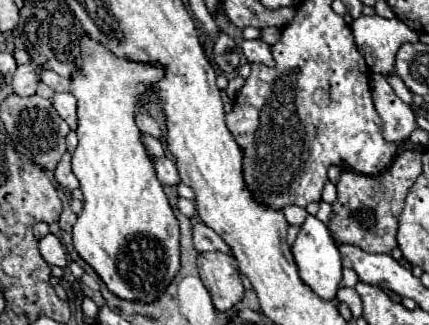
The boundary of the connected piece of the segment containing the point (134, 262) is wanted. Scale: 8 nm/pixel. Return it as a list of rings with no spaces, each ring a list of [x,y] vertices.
[[[81,34],[79,42],[77,72],[71,76],[69,92],[77,98],[79,120],[79,144],[73,152],[73,174],[81,182],[85,200],[83,212],[73,224],[73,244],[79,256],[95,268],[115,296],[135,302],[153,302],[165,292],[167,284],[179,270],[179,222],[171,210],[161,182],[155,176],[155,168],[141,140],[143,134],[137,128],[135,114],[143,108],[145,92],[163,78],[165,70],[161,66],[119,58],[107,50],[107,46],[95,42],[87,34]]]

